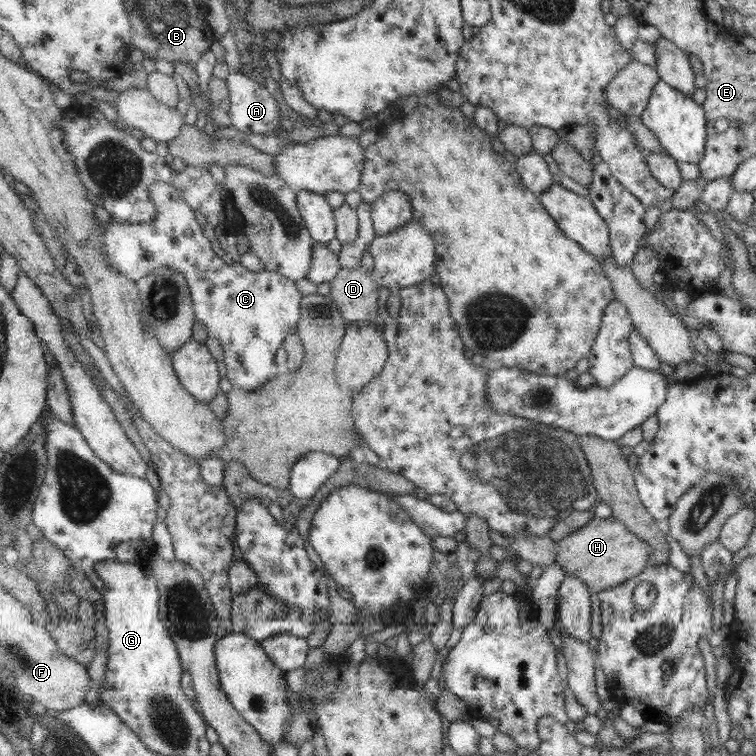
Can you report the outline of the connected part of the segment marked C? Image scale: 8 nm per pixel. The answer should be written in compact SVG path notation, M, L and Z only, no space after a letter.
M154 182L150 186L150 195L158 208L158 217L152 223L136 222L135 224L114 222L112 219L110 225L102 227L104 240L97 248L105 252L108 263L116 271L135 282L161 267L169 267L182 274L189 283L198 320L206 326L208 336L215 337L223 346L223 360L226 364L228 380L233 386L237 385L245 390L261 389L266 382L278 377L282 371L276 363L276 354L284 346L285 339L291 333L298 332L304 296L299 292L295 281L284 274L267 269L252 272L239 262L229 265L223 258L219 258L211 248L211 240L203 234L201 224L195 219L195 210L189 206L176 186L169 182Z

